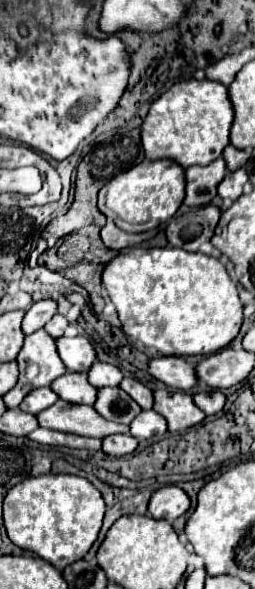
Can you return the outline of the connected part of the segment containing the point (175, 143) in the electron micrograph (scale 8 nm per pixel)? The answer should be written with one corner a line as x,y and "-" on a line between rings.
181,81
157,97
141,125
141,145
145,159
171,159
183,169
191,165
209,165
229,145
229,129
233,123
233,105
227,87
217,81

